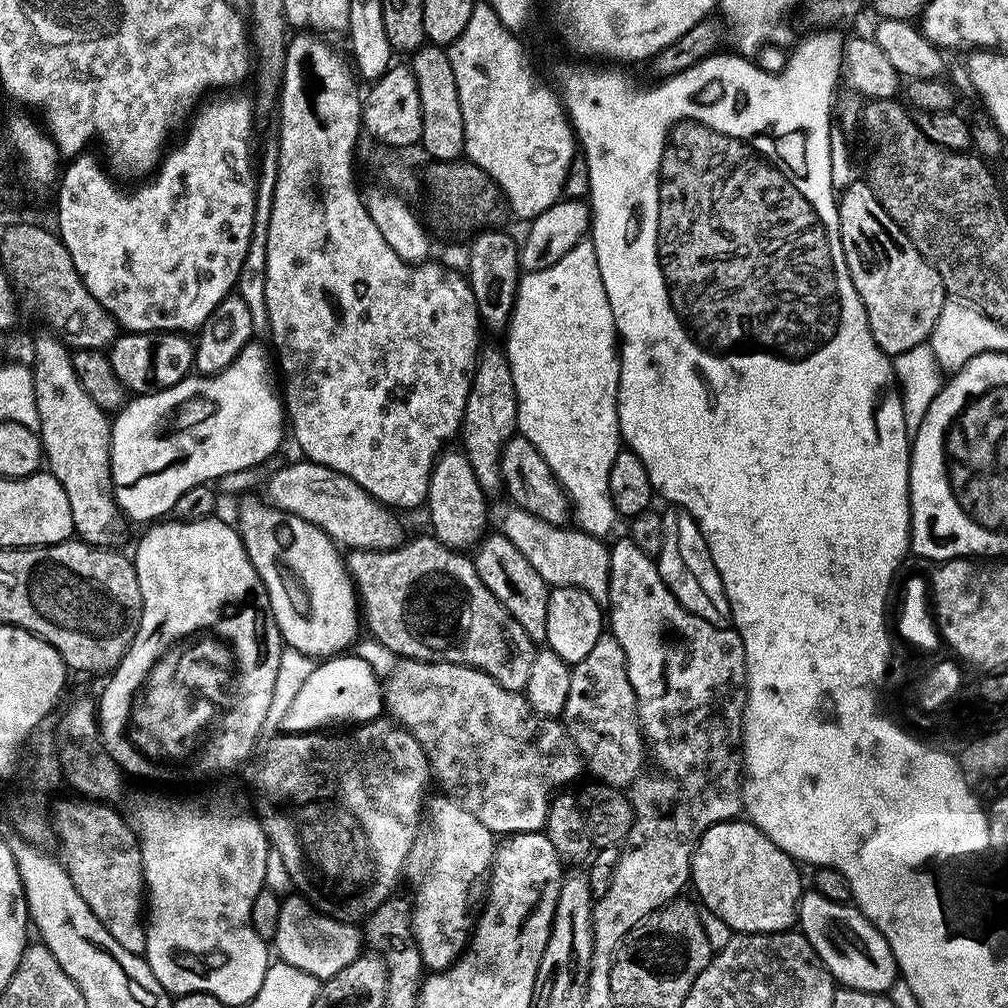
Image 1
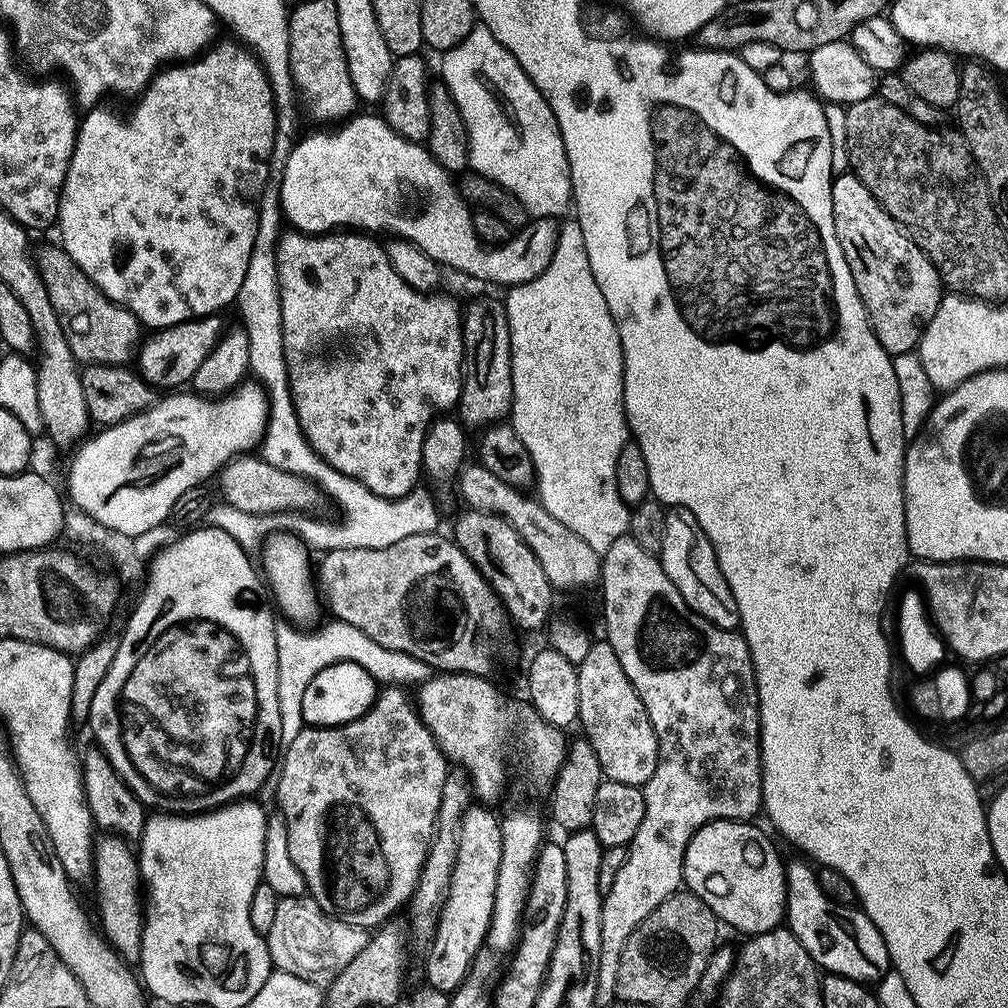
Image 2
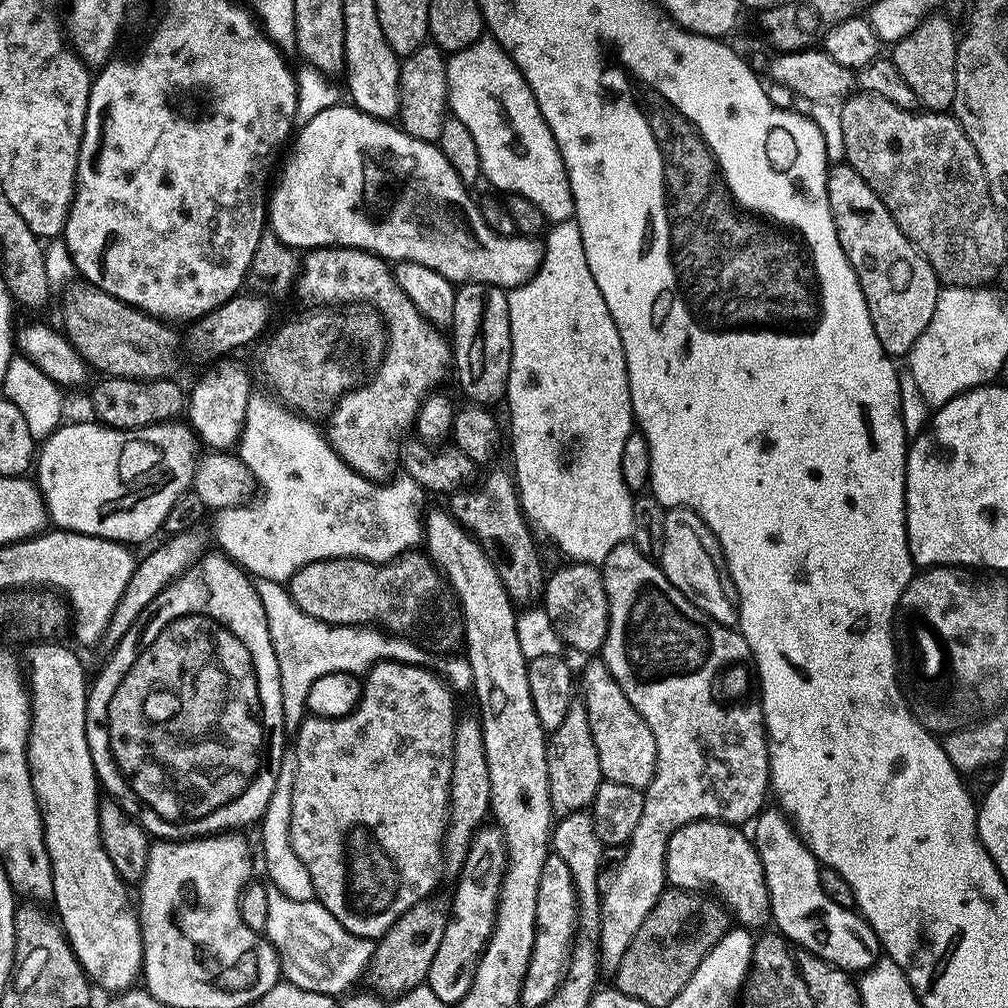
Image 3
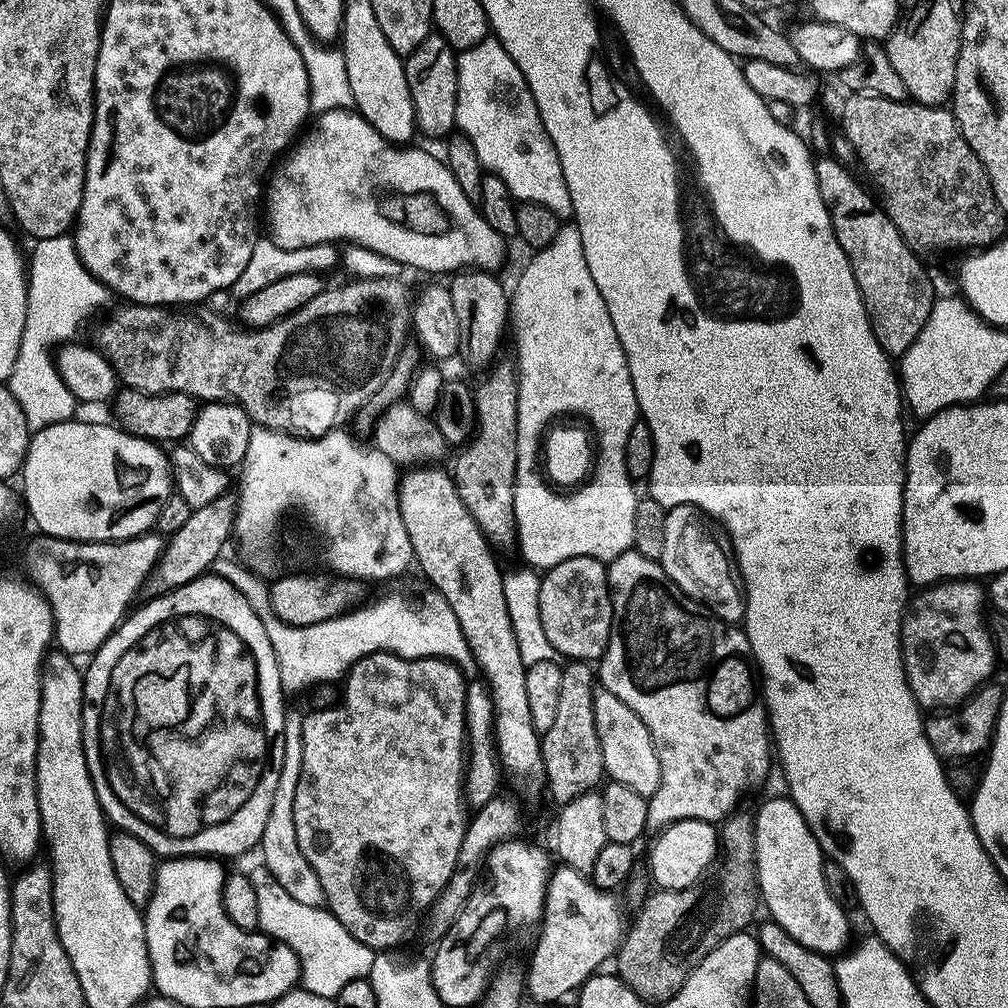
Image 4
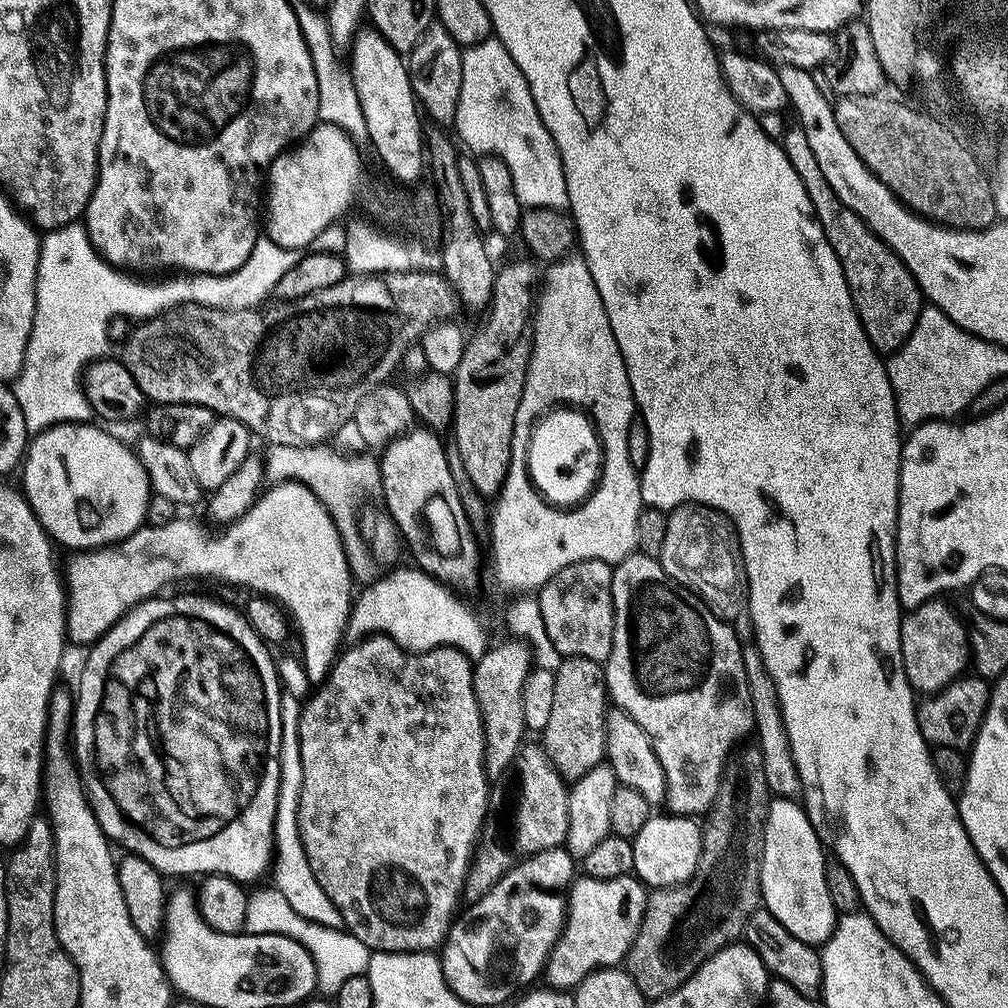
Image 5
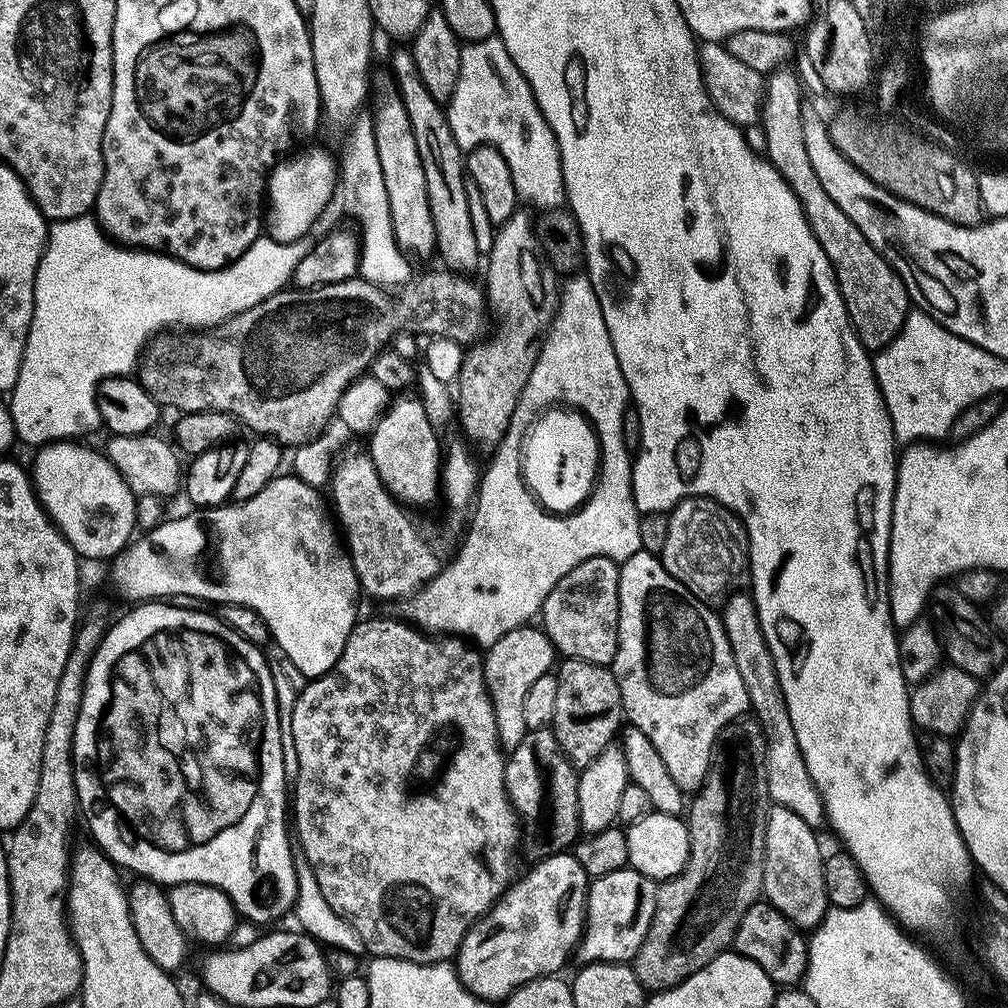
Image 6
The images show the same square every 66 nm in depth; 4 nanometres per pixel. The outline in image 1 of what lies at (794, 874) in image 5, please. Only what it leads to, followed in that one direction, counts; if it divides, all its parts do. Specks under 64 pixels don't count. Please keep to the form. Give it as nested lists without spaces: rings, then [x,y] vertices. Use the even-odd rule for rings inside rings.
[[[812,890],[800,902],[800,931],[818,954],[824,967],[841,987],[862,993],[887,995],[899,981],[899,968],[886,938],[850,904],[839,904]]]

